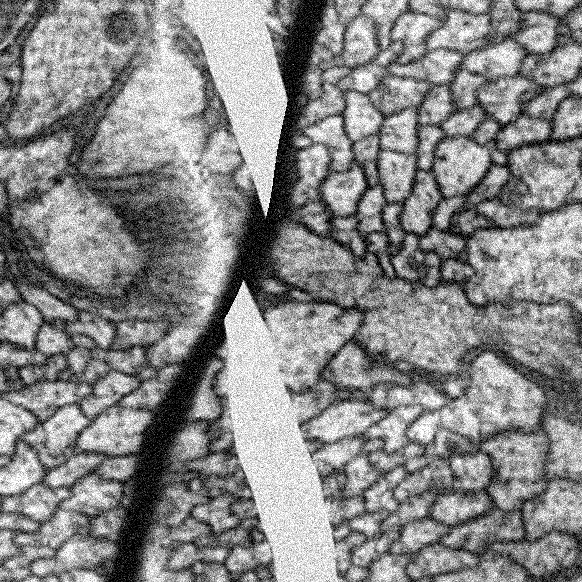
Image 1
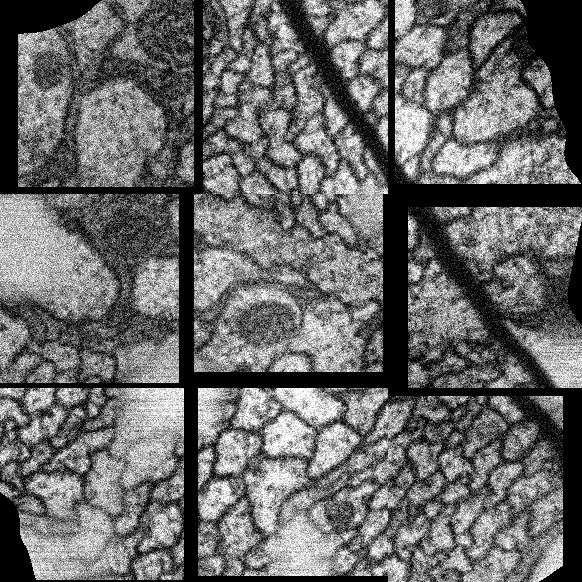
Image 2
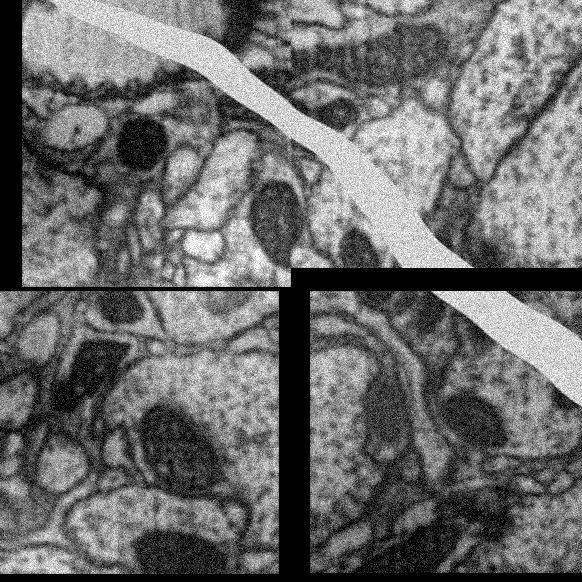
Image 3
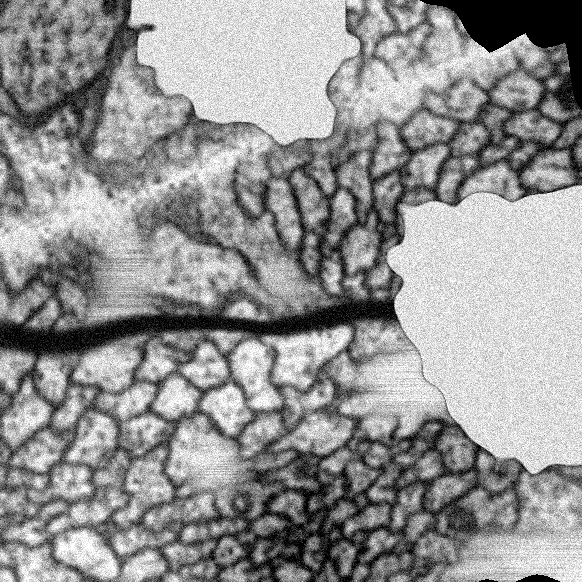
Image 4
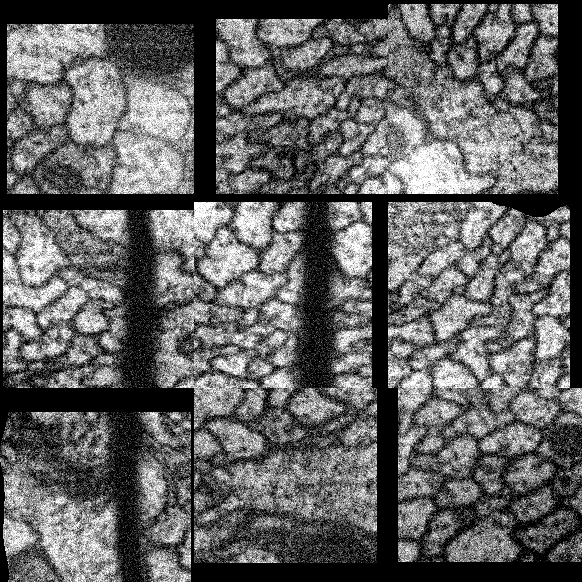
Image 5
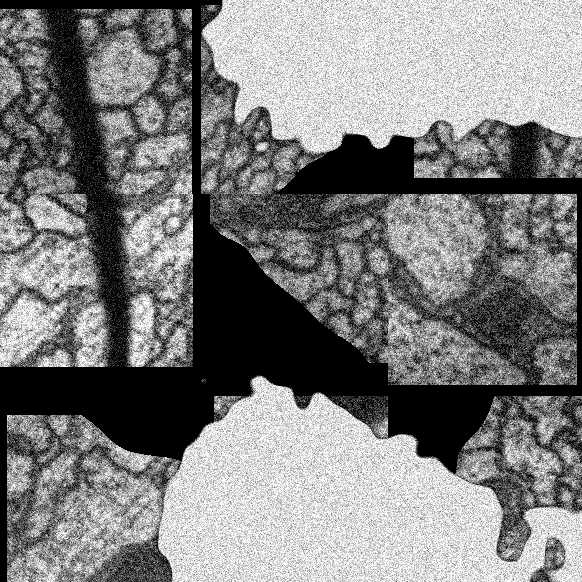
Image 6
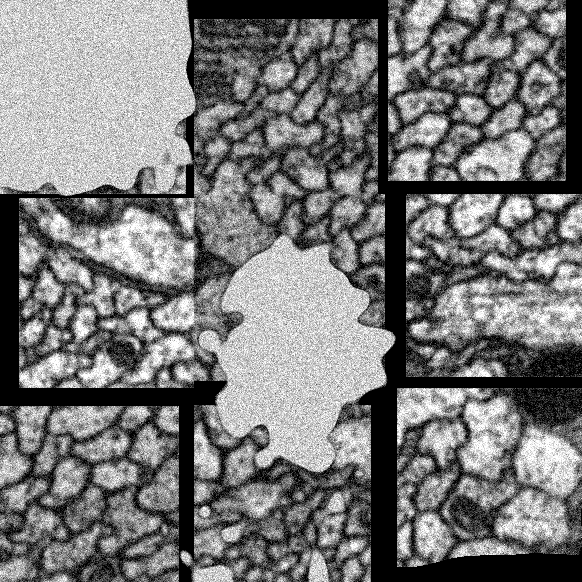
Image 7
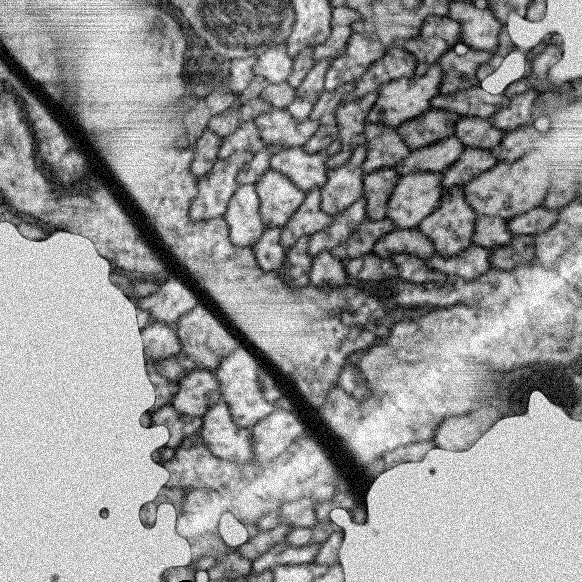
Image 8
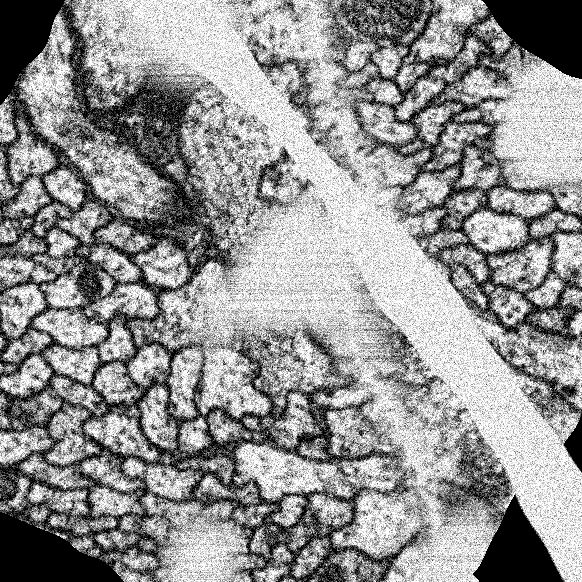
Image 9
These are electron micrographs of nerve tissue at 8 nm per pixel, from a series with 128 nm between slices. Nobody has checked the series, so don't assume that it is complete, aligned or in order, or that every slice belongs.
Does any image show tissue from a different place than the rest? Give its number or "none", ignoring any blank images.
3

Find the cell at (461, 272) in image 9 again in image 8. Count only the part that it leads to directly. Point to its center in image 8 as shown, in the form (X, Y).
(414, 269)

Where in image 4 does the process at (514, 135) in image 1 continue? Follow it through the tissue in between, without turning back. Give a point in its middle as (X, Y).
(552, 171)

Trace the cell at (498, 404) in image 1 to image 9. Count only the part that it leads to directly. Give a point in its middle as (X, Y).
(276, 471)

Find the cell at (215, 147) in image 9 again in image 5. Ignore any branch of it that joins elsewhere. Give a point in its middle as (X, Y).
(526, 153)

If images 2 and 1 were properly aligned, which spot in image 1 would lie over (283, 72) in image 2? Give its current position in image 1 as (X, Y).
(319, 61)

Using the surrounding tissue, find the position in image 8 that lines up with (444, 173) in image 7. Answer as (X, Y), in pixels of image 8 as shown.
(442, 199)

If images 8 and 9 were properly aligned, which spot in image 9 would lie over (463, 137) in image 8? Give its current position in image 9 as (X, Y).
(550, 192)

